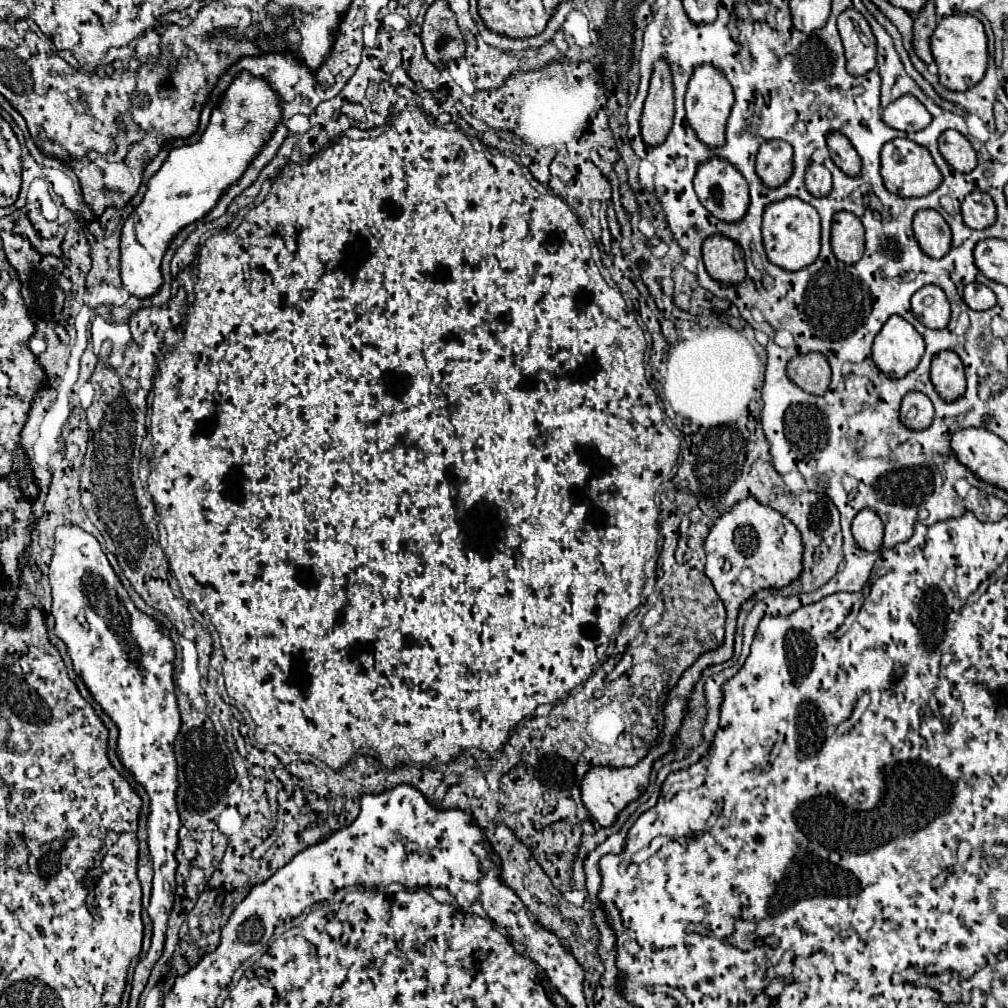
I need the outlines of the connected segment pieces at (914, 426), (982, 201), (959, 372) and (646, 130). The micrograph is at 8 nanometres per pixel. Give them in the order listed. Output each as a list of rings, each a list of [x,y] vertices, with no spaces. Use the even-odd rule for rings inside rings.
[[[909,392],[901,402],[899,416],[901,416],[901,424],[905,424],[905,428],[921,432],[921,430],[929,428],[929,424],[933,422],[933,404],[925,394]]]
[[[971,192],[961,204],[961,214],[963,214],[965,226],[973,230],[989,228],[995,222],[993,198],[985,192]]]
[[[939,352],[933,358],[931,382],[945,402],[955,402],[965,394],[963,362],[955,352]]]
[[[665,60],[655,62],[649,96],[643,106],[641,116],[641,136],[643,142],[649,146],[661,144],[665,136],[669,134],[669,128],[673,126],[673,82],[671,72]]]

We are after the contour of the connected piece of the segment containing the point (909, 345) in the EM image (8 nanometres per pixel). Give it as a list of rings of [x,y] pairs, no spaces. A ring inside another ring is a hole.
[[[891,316],[873,342],[873,362],[889,378],[901,378],[915,370],[923,352],[923,336],[901,316]]]

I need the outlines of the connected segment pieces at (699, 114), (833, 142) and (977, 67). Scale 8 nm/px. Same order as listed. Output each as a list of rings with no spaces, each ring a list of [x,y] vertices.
[[[703,64],[695,68],[689,80],[687,94],[685,94],[685,110],[687,110],[687,120],[691,128],[695,130],[697,138],[701,140],[701,144],[709,148],[719,148],[721,144],[725,144],[725,126],[727,126],[727,118],[729,118],[733,102],[735,102],[733,88],[729,80],[715,66]]]
[[[829,134],[827,136],[827,148],[831,154],[831,160],[835,166],[839,166],[847,176],[857,176],[861,172],[861,158],[857,156],[855,148],[849,144],[849,140],[841,134]]]
[[[953,14],[941,18],[931,36],[931,52],[939,66],[941,86],[953,92],[965,92],[973,88],[987,70],[987,36],[981,22],[969,14]]]

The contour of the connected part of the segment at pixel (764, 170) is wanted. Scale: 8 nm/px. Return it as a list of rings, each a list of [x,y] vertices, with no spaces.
[[[769,140],[757,154],[757,176],[767,188],[779,188],[793,174],[793,148],[783,140]]]

